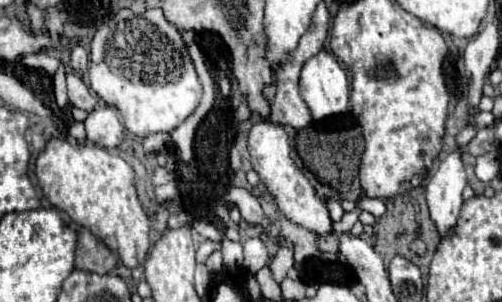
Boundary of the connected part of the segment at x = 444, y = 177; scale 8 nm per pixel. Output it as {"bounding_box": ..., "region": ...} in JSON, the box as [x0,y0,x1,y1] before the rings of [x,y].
{"bounding_box":[427,148,467,236],"region":[[[455,148],[439,168],[429,176],[427,182],[427,204],[431,218],[441,236],[445,236],[459,218],[459,208],[463,204],[463,188],[467,186],[465,166],[461,160],[461,148]]]}

